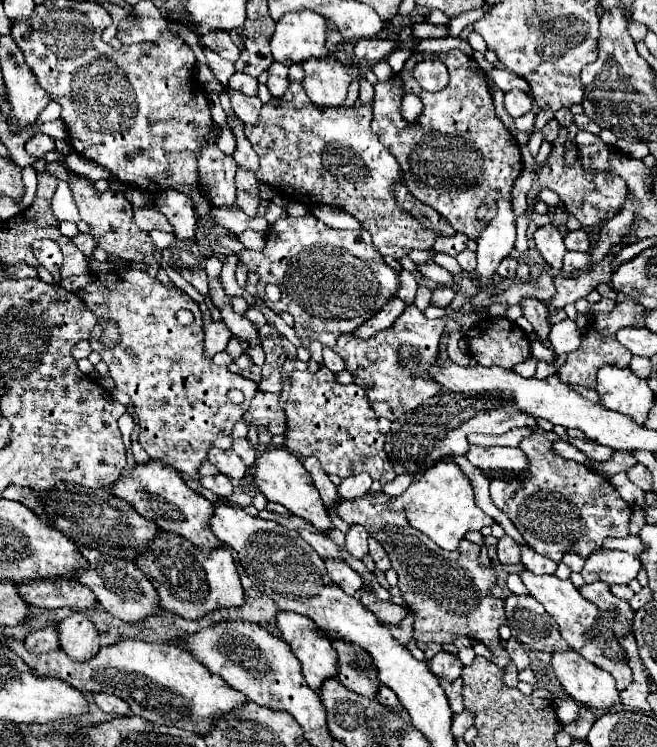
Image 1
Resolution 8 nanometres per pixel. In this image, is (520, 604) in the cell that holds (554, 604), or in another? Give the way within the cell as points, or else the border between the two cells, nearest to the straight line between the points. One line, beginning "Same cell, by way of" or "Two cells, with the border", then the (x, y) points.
Two cells, with the border (529, 595), (539, 601), (545, 608), (545, 611), (557, 622), (559, 633), (570, 645), (570, 648)

